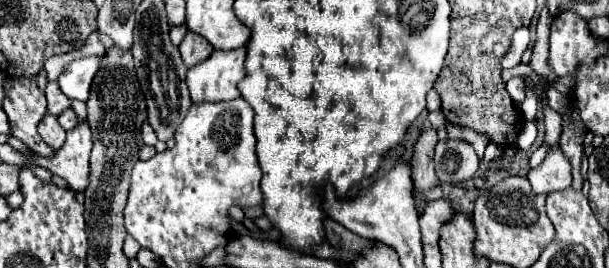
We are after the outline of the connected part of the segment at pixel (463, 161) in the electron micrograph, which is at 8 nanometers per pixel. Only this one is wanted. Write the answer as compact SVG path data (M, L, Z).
M439 140L435 146L435 174L441 182L463 182L477 174L479 158L463 140Z

